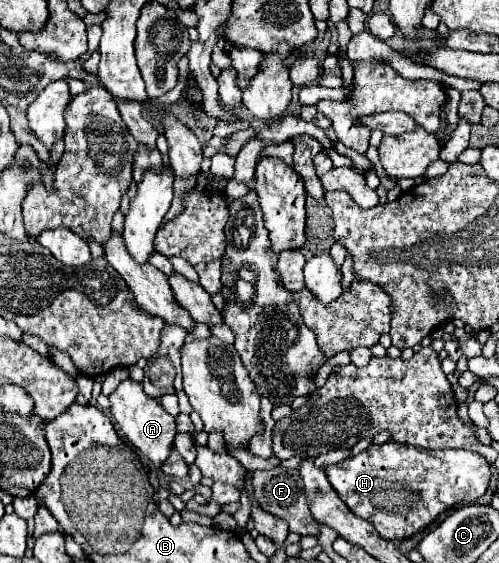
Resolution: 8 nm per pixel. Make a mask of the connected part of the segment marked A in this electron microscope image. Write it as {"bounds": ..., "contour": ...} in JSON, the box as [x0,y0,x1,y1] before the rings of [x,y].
{"bounds":[110,378,176,466],"contour":[[[132,378],[124,380],[110,394],[110,412],[112,412],[112,418],[118,422],[120,430],[124,432],[126,440],[130,440],[140,452],[144,452],[156,466],[160,466],[168,458],[170,448],[172,448],[172,440],[176,436],[174,416],[170,416],[158,400],[146,396],[140,382],[134,382]]]}

